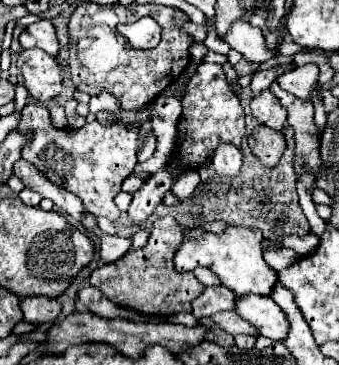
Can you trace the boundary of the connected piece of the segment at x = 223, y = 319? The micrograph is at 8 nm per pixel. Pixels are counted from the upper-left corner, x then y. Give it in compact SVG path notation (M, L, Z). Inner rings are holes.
M221 311L211 315L211 321L215 325L219 325L221 329L225 329L231 335L237 333L247 333L247 335L257 335L257 329L253 329L253 325L249 325L237 311Z

